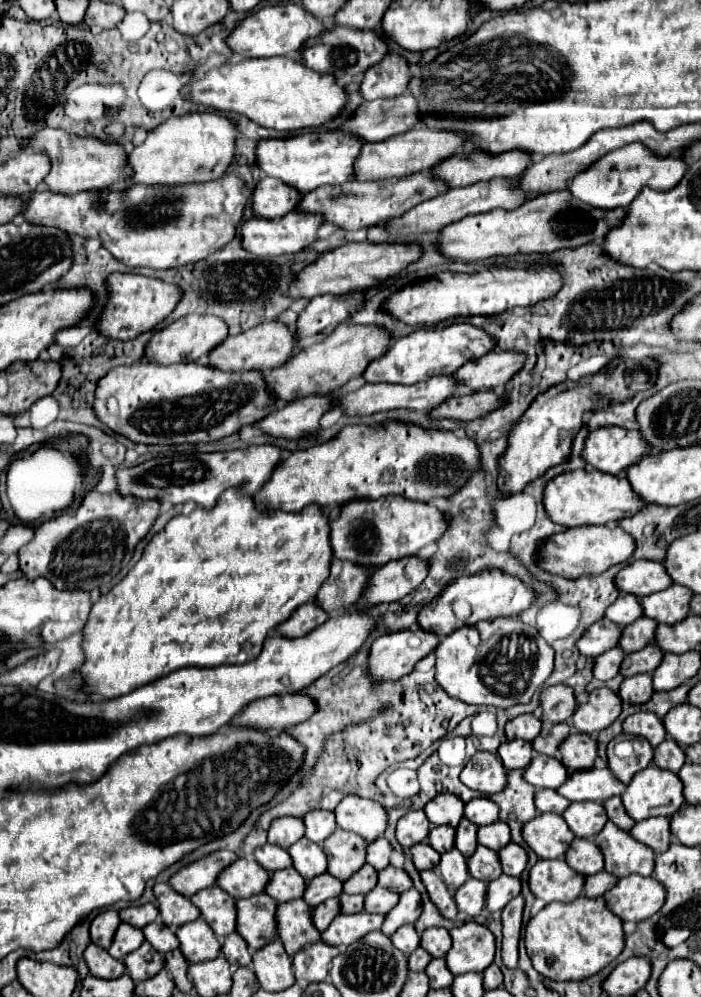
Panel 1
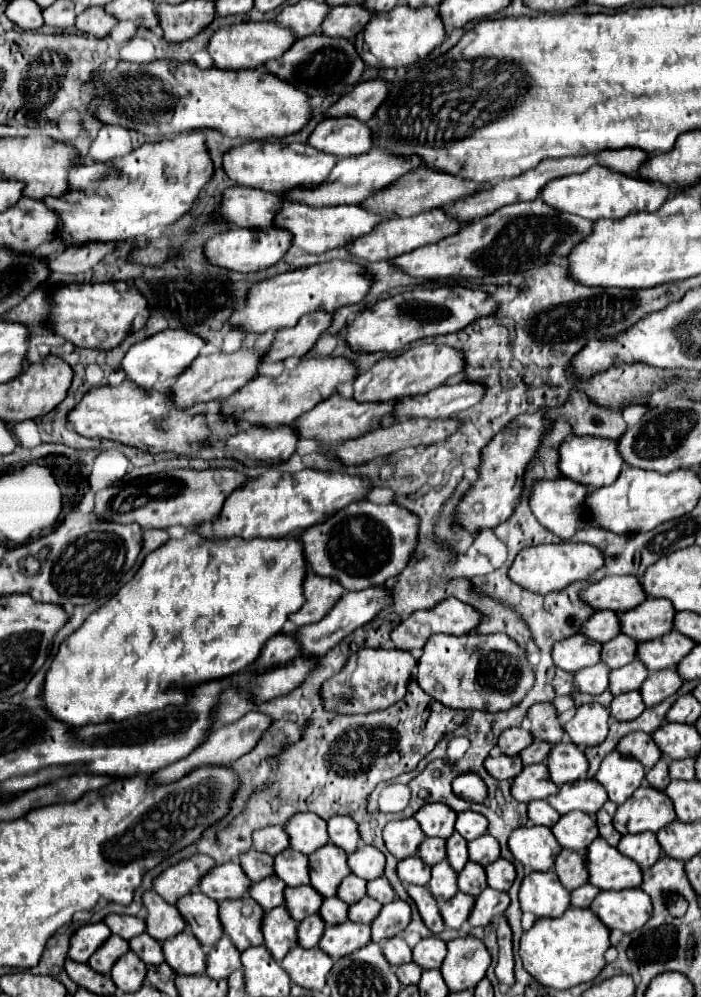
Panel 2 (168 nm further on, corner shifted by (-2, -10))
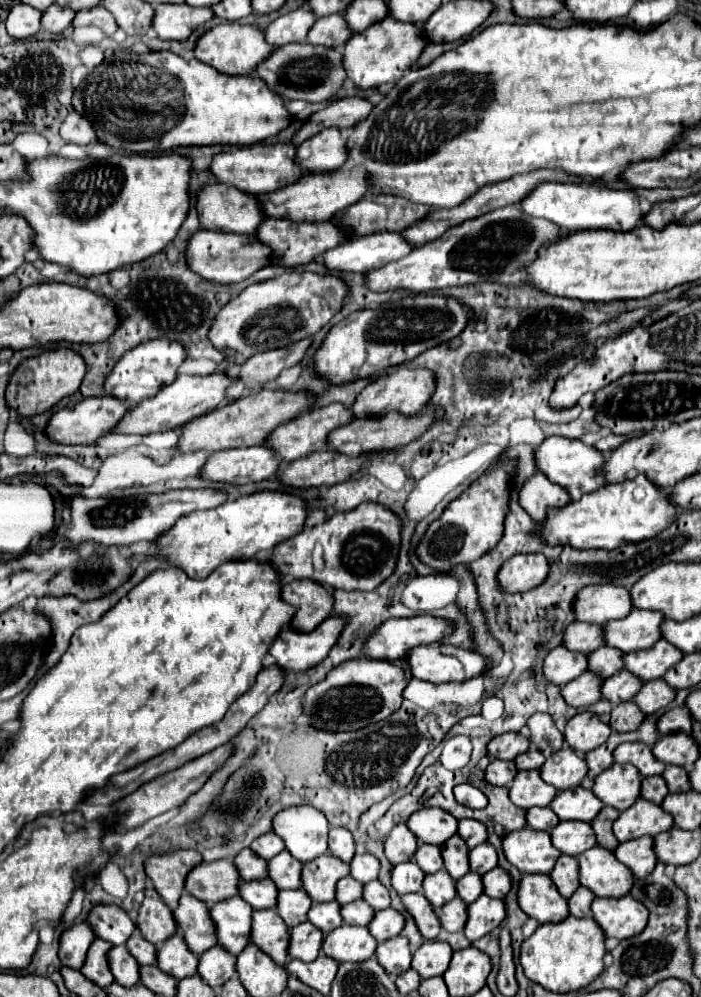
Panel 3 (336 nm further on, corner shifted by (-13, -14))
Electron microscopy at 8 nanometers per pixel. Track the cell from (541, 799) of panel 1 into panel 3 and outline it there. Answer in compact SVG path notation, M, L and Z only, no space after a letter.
M532 807L532 809L528 809L526 821L528 821L528 827L540 829L540 831L550 831L560 823L558 815L554 815L554 811L550 807Z

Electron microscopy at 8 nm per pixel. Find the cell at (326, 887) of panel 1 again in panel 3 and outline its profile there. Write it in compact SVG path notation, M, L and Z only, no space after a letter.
M294 889L294 891L280 891L276 911L286 921L288 927L296 927L298 923L306 921L310 907L312 907L312 899L306 895L306 891Z

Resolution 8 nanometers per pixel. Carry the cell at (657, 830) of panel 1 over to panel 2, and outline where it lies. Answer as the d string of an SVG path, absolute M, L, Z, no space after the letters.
M645 831L645 833L635 833L635 835L623 835L621 841L617 843L617 851L633 859L641 869L647 869L651 867L651 863L659 859L661 847L655 835Z

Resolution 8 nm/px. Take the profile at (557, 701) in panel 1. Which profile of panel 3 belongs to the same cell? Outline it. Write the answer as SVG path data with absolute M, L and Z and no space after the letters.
M534 713L528 719L528 727L530 727L530 741L544 755L560 751L564 747L564 735L556 729L554 719L550 719L550 715L546 715L546 713Z

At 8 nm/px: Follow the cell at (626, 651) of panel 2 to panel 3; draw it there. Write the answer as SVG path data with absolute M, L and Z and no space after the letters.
M598 647L588 655L588 669L602 677L616 675L622 671L622 651L614 651L614 647Z

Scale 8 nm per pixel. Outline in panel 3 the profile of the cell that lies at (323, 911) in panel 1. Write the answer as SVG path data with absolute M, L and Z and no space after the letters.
M310 921L300 923L298 927L294 927L292 931L292 939L290 939L290 947L288 953L294 959L302 959L302 961L314 961L320 955L322 949L322 931L318 931L318 927L314 927Z

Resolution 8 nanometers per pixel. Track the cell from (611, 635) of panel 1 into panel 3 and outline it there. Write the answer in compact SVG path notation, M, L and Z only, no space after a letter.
M562 645L554 647L544 661L544 675L548 677L548 681L560 687L570 683L584 671L586 671L586 655L580 655L580 651L566 651L566 647Z

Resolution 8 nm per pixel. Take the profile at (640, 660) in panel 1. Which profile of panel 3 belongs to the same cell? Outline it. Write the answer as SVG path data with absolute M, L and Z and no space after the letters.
M622 669L618 675L612 675L610 679L604 681L602 685L602 695L604 699L608 699L610 703L618 705L622 701L630 701L634 699L634 695L642 689L642 681L634 679L634 675L630 675L626 669Z

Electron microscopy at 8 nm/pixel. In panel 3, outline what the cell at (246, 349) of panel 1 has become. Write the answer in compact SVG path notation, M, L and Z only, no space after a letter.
M214 371L210 375L180 375L172 385L166 385L160 389L156 397L144 399L140 405L130 409L126 417L118 423L114 433L158 433L168 431L180 425L190 423L190 419L196 419L198 415L206 415L220 403L228 399L228 389L238 381L236 375L228 375L224 371Z

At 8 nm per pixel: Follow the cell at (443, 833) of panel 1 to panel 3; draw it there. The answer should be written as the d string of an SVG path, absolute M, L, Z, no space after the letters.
M422 843L414 855L414 861L424 873L436 873L442 869L442 851L440 847L430 847Z

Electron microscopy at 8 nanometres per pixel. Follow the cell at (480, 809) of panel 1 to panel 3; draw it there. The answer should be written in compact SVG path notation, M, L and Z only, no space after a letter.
M462 819L458 823L458 833L460 837L468 843L468 847L476 847L488 839L488 831L484 823L478 823L476 819Z

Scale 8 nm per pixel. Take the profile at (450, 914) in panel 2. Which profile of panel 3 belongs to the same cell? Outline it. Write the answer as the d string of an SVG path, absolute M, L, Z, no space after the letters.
M454 897L450 903L446 903L440 911L440 923L446 931L462 931L462 927L466 927L466 903L462 903L462 899Z

